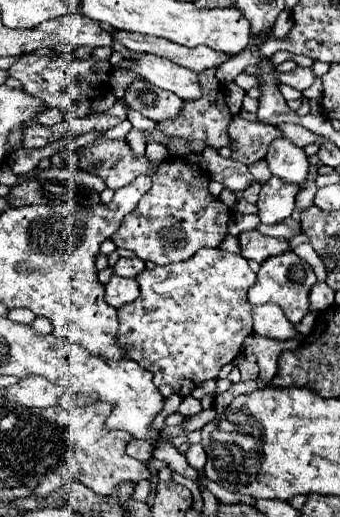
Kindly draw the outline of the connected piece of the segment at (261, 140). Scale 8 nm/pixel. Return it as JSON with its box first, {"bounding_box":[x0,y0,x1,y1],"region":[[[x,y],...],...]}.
{"bounding_box":[229,117,281,165],"region":[[[233,117],[229,125],[229,149],[231,159],[243,165],[261,161],[267,155],[269,143],[279,137],[281,131],[267,123],[251,123],[241,117]]]}

